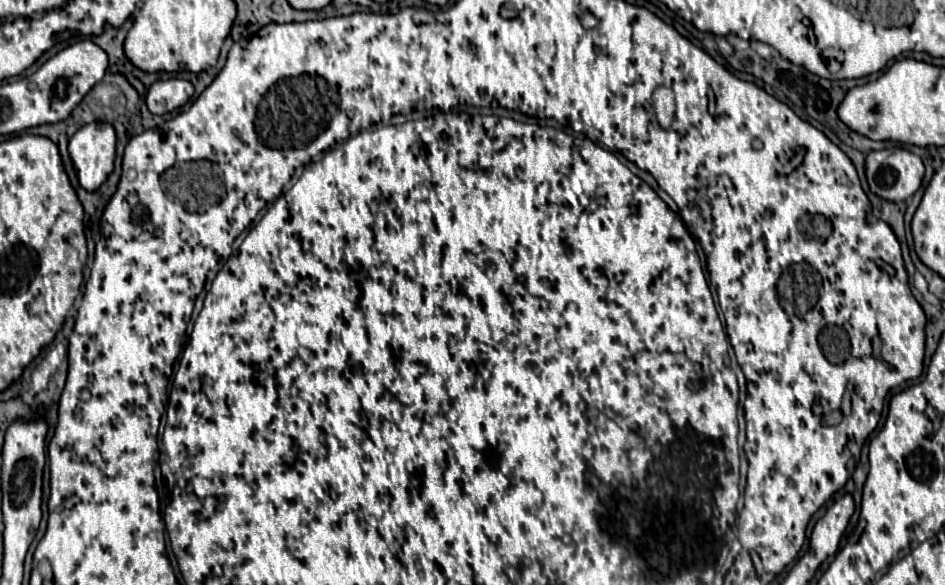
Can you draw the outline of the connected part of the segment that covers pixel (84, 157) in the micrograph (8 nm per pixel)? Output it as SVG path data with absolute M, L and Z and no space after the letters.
M103 121L83 125L69 139L69 157L83 189L95 191L113 171L115 141L115 129Z

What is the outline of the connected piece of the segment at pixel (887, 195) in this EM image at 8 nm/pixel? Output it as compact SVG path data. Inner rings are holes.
M881 149L865 155L865 175L871 193L887 201L905 201L923 181L923 161L907 149Z

